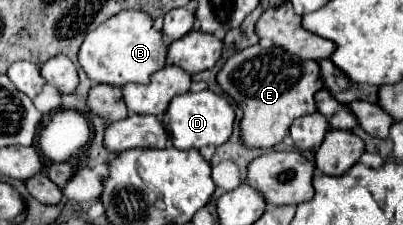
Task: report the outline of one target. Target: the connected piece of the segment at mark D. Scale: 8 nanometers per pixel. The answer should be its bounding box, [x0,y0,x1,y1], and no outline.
[163,91,235,149]

